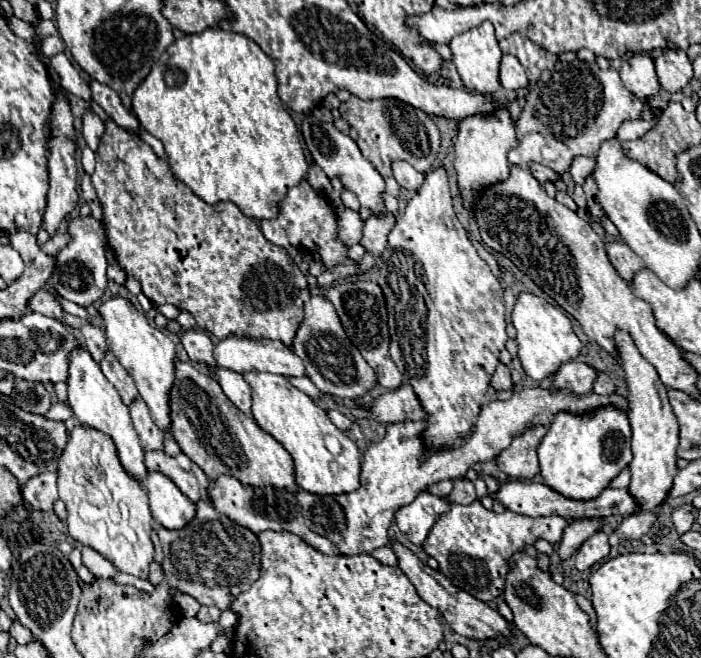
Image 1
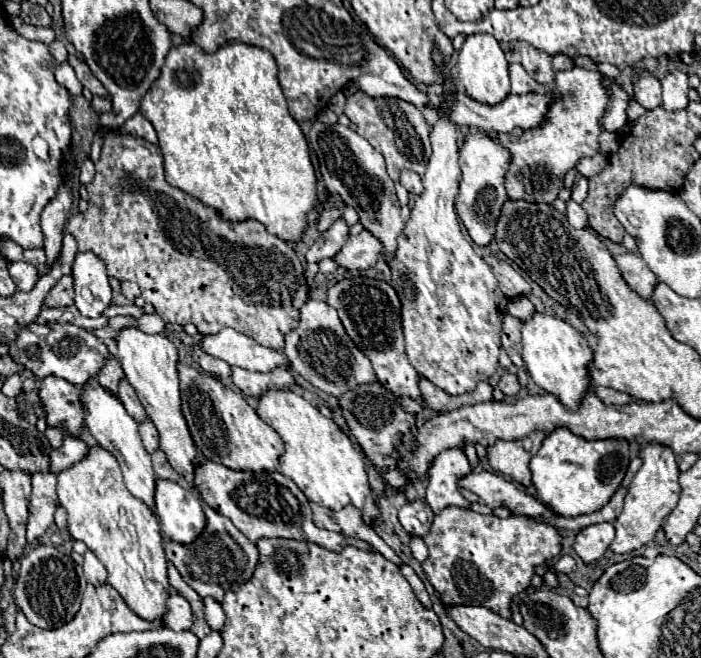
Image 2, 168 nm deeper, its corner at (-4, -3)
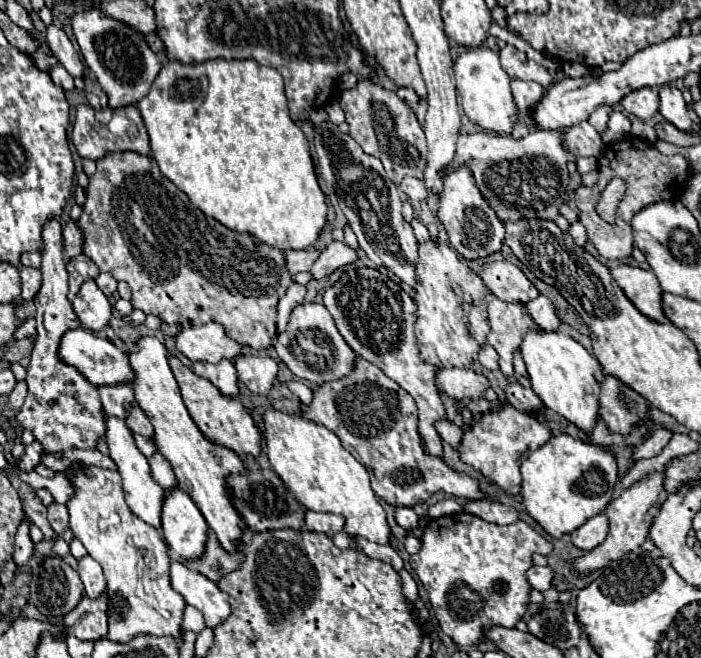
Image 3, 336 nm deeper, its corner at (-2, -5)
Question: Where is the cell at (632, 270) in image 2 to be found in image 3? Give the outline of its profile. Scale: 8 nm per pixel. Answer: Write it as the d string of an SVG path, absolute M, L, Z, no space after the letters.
M620 264L612 268L612 278L624 290L628 300L648 318L656 322L668 322L662 314L662 288L650 270L638 266Z

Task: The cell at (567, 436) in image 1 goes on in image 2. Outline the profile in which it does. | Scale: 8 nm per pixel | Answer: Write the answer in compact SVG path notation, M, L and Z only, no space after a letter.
M556 428L542 442L536 456L530 460L532 484L536 486L536 496L552 512L566 518L576 518L580 514L590 514L600 510L612 494L618 490L630 462L630 446L624 440L584 440L570 434L568 428Z

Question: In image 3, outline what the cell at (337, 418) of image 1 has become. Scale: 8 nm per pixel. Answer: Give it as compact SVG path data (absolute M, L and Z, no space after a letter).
M288 382L288 388L300 398L300 402L304 404L304 406L308 406L308 404L312 404L312 390L306 386L306 384L302 384L302 382Z

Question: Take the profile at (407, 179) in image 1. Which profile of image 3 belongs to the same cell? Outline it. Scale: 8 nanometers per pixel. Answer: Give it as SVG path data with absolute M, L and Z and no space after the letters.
M406 176L402 180L400 190L408 196L408 200L426 200L426 196L428 196L428 192L424 188L424 182L418 180L418 178L410 178L410 176Z

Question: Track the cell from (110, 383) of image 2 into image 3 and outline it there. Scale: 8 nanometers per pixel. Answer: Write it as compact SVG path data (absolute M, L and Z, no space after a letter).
M114 384L114 386L100 386L98 388L102 398L102 408L106 414L114 414L118 418L124 418L130 410L130 404L134 402L134 392L130 384Z

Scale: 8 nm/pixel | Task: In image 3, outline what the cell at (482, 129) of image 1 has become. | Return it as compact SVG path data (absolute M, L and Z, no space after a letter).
M468 164L460 166L458 170L452 170L444 178L444 192L440 196L440 208L438 218L444 224L452 248L456 248L458 254L462 254L466 260L476 260L490 256L502 248L504 242L504 224L496 216L496 212L490 208L486 198L476 186L474 174Z

